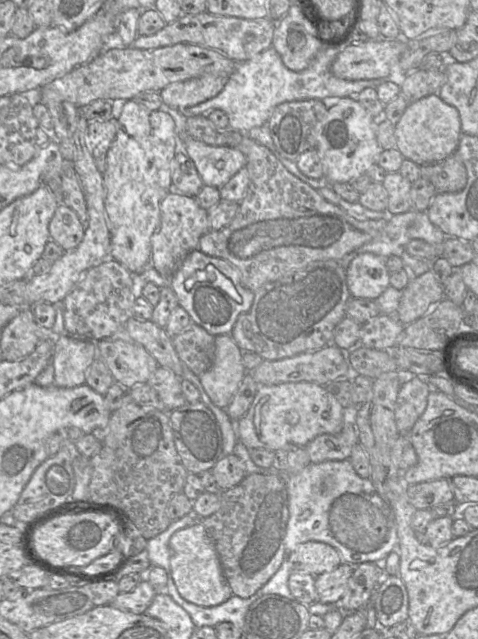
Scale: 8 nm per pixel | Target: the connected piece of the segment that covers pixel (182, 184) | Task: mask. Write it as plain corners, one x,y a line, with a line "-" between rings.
179,150
172,161
172,184
179,194
194,198
204,186
193,161
184,150

